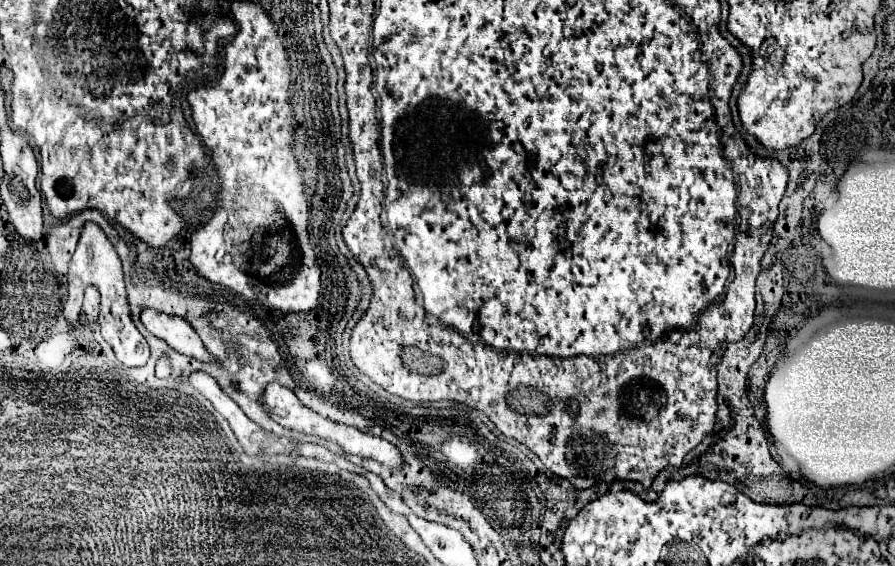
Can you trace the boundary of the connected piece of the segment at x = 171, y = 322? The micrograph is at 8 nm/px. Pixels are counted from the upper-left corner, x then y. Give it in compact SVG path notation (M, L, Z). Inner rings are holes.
M143 309L141 321L155 337L167 341L175 351L189 355L189 357L195 357L199 361L211 361L213 359L205 351L201 339L197 337L197 333L191 329L191 325L185 319L157 313L153 309Z

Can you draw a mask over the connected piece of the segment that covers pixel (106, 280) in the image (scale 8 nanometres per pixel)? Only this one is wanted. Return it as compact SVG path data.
M85 223L83 231L81 231L81 239L77 243L77 251L73 253L73 259L69 263L69 277L83 281L85 285L93 285L101 293L101 313L99 313L101 335L113 347L117 359L127 367L145 365L149 359L149 345L131 319L121 261L117 257L115 247L111 245L111 241L107 239L107 235L103 233L103 229L99 225Z

